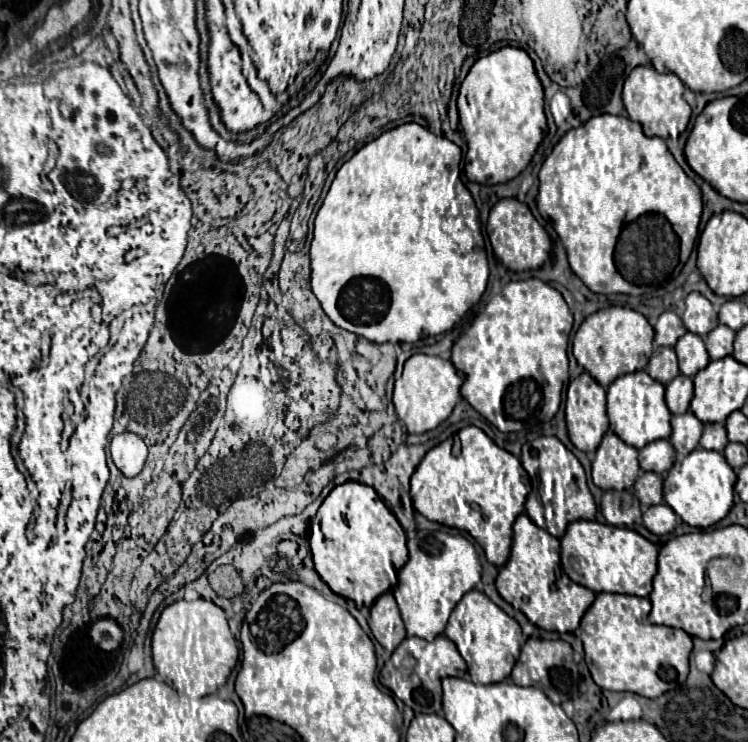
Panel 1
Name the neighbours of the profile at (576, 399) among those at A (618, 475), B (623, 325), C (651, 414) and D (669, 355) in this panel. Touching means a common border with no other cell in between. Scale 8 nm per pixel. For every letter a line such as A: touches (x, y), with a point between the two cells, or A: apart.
A: touches (600, 441)
B: touches (595, 379)
C: touches (606, 409)
D: apart

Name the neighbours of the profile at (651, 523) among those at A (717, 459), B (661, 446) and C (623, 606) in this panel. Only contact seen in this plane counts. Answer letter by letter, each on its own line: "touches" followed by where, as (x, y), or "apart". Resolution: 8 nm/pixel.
A: touches (672, 510)
B: apart
C: apart

